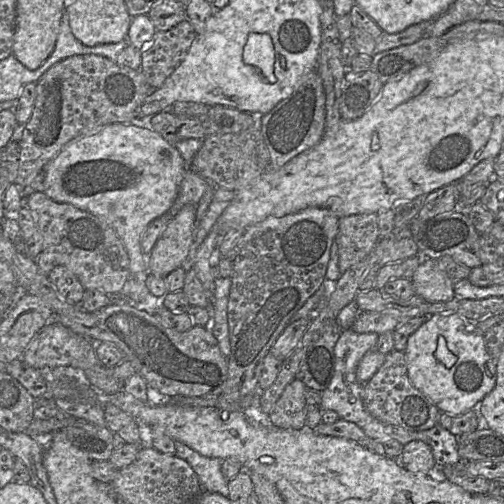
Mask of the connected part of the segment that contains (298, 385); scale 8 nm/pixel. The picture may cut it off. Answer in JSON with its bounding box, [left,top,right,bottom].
[268,379,307,429]

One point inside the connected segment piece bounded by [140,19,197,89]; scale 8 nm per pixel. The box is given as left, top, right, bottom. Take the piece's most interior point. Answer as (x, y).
(169, 48)

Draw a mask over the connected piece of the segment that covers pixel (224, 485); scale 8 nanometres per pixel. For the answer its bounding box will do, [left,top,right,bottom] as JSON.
[175,442,228,497]

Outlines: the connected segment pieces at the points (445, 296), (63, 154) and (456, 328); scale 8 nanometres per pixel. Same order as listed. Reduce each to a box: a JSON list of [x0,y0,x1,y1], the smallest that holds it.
[[411,259,455,302],[42,123,189,315],[404,314,496,416]]

